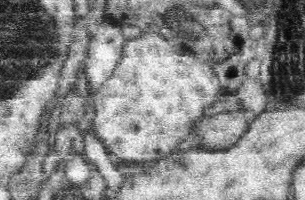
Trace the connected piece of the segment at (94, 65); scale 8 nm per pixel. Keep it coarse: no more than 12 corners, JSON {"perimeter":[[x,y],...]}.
{"perimeter":[[103,20],[87,46],[94,91],[116,72],[127,43]]}

